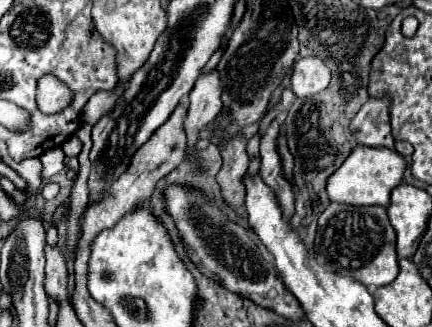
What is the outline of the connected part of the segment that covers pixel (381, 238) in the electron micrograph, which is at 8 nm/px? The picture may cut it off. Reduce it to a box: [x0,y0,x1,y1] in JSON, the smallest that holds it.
[315,203,399,289]

